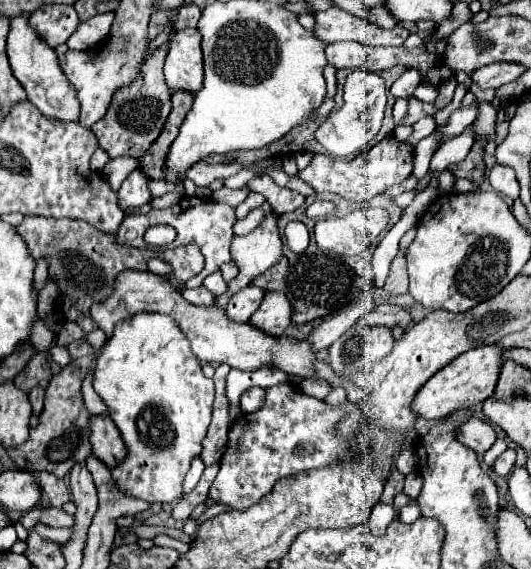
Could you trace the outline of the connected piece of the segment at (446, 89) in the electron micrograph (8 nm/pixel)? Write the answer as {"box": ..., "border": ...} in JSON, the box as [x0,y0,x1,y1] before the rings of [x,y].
{"box":[435,76,457,106],"border":[[[455,76],[451,78],[451,80],[447,80],[447,84],[443,84],[441,86],[441,92],[439,92],[439,98],[435,100],[439,106],[443,106],[443,102],[445,102],[445,106],[451,102],[451,98],[453,98],[453,92],[455,92],[455,86],[457,86],[457,80],[455,80]]]}

